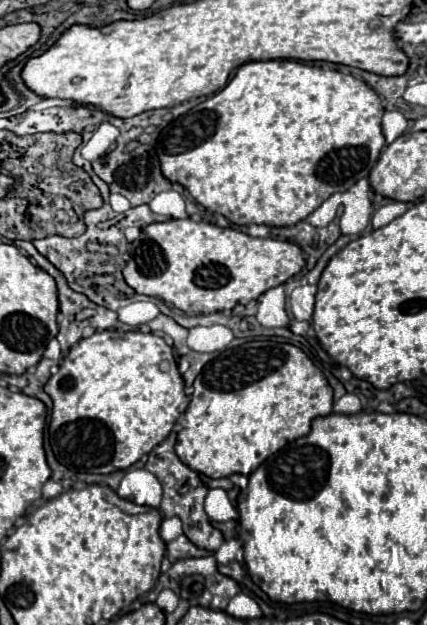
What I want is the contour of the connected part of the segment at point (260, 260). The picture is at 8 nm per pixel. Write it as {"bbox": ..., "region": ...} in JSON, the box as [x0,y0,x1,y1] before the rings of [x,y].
{"bbox":[124,217,302,313],"region":[[[188,217],[142,227],[140,237],[128,245],[124,279],[136,293],[158,297],[180,311],[216,313],[258,299],[270,287],[298,275],[302,267],[302,249],[292,241],[250,237],[238,229],[222,229]]]}

